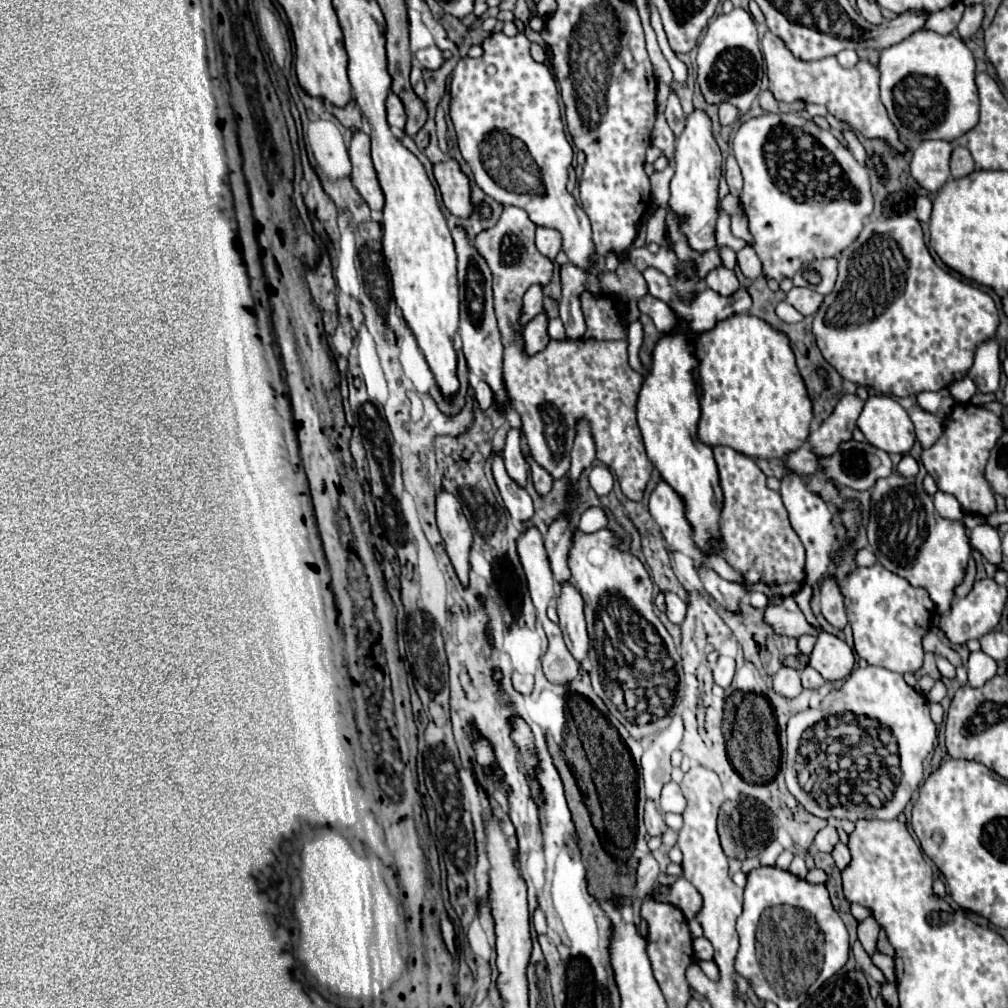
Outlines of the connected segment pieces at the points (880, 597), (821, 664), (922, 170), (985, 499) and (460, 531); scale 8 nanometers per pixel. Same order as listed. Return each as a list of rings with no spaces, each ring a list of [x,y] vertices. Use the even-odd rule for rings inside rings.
[[[876,563],[874,567],[858,567],[850,573],[848,583],[842,585],[842,593],[854,631],[856,653],[866,659],[868,665],[884,667],[900,675],[906,671],[914,673],[922,667],[922,637],[930,631],[934,615],[934,605],[924,589],[908,585],[908,581],[888,573],[888,569]]]
[[[820,633],[810,655],[810,665],[826,679],[826,681],[840,681],[850,675],[854,669],[854,653],[840,637],[830,633]]]
[[[922,141],[914,151],[912,177],[932,195],[950,179],[950,153],[952,143],[948,141]]]
[[[958,403],[944,423],[944,433],[932,445],[932,449],[922,451],[922,463],[926,471],[936,481],[942,493],[950,493],[964,507],[964,513],[988,517],[996,511],[996,499],[990,483],[984,477],[984,467],[992,445],[996,445],[1000,433],[1004,431],[1002,419],[984,407],[972,403]]]
[[[446,491],[438,493],[436,499],[436,519],[440,535],[446,543],[446,553],[456,569],[456,575],[464,587],[468,587],[470,573],[470,547],[472,547],[472,531],[462,513],[458,499]]]

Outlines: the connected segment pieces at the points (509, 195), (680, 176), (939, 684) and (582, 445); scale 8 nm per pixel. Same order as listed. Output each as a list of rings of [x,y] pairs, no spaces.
[[[496,31],[484,41],[484,55],[480,59],[462,57],[454,69],[450,83],[452,103],[450,117],[458,135],[458,147],[466,163],[472,167],[474,179],[480,189],[502,205],[514,205],[528,213],[536,227],[558,229],[564,237],[564,253],[578,267],[596,267],[594,261],[594,241],[592,229],[586,213],[576,203],[576,199],[566,191],[568,167],[572,163],[572,147],[566,139],[556,79],[546,63],[536,63],[530,55],[530,41],[524,33],[516,37],[506,37]]]
[[[692,111],[686,119],[686,129],[676,141],[676,167],[670,183],[668,207],[680,219],[680,233],[688,239],[692,251],[704,253],[716,245],[716,219],[720,211],[718,199],[718,179],[722,173],[722,155],[712,137],[712,125],[706,113]]]
[[[938,680],[935,682],[934,687],[927,695],[927,699],[930,702],[940,703],[943,698],[947,695],[947,689],[942,680]]]
[[[580,421],[578,425],[578,435],[574,441],[574,449],[572,449],[572,467],[570,467],[570,479],[576,481],[580,477],[580,473],[592,465],[596,457],[596,449],[594,449],[594,441],[592,435],[588,433],[588,423]]]

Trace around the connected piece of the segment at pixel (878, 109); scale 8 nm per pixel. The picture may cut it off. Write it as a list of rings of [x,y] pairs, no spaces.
[[[766,31],[762,37],[762,51],[768,65],[770,77],[770,91],[778,101],[796,101],[802,99],[806,103],[820,103],[838,117],[842,123],[850,125],[854,131],[866,137],[882,137],[886,139],[896,151],[906,151],[908,143],[900,139],[892,121],[888,121],[888,113],[878,95],[878,69],[868,61],[858,61],[856,67],[844,69],[834,55],[828,55],[818,61],[802,61],[796,59],[790,49],[784,45],[780,37],[772,31]]]

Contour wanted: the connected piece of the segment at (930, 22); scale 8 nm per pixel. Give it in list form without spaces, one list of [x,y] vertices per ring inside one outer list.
[[[952,5],[948,9],[942,9],[940,13],[934,13],[926,19],[924,27],[922,29],[928,29],[928,31],[934,31],[934,33],[940,33],[940,35],[950,35],[956,31],[956,25],[962,17],[962,11],[964,11],[964,5]]]

